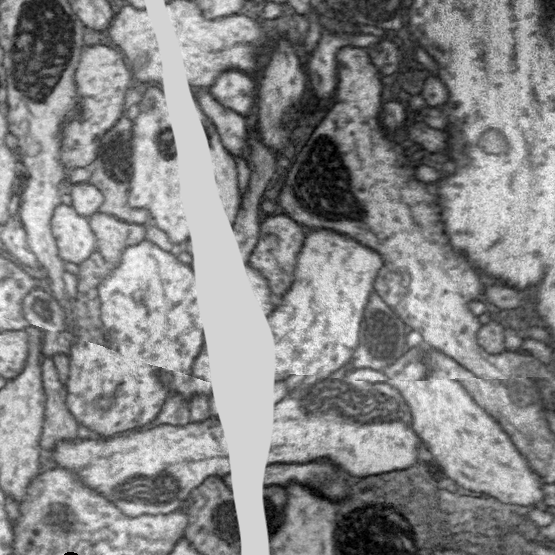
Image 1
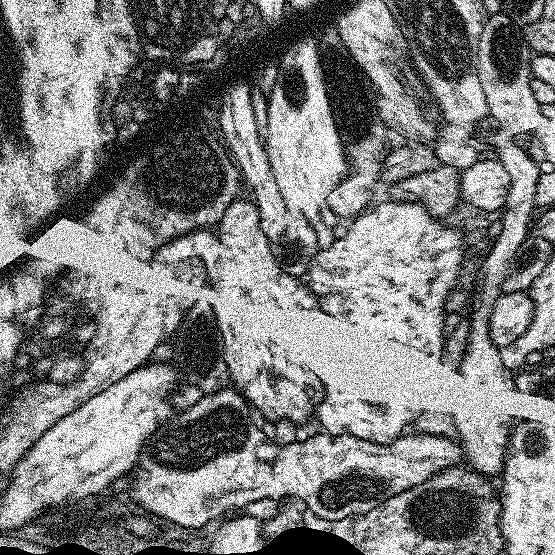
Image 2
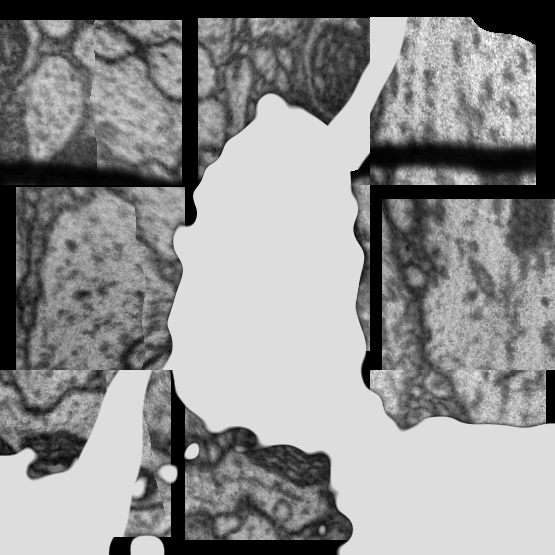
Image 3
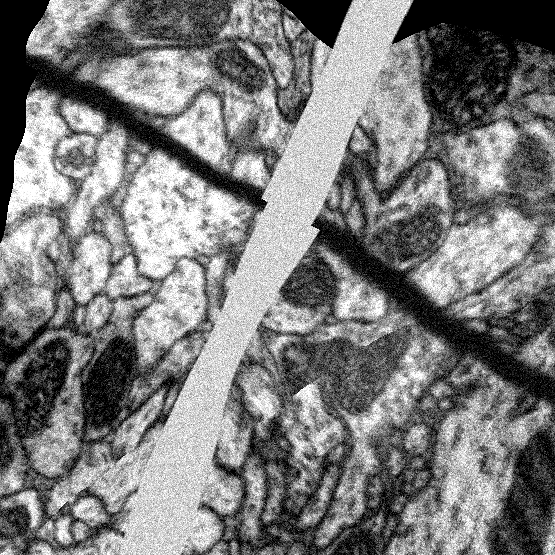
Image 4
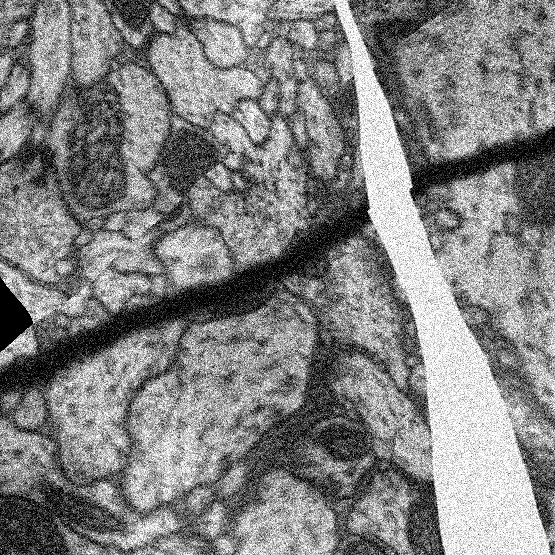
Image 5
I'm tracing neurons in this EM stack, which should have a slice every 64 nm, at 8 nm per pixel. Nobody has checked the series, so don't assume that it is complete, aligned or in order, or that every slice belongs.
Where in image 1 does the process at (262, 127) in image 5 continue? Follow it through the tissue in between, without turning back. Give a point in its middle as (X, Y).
(235, 90)

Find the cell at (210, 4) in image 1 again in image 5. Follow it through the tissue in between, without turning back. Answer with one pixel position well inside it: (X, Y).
(222, 44)

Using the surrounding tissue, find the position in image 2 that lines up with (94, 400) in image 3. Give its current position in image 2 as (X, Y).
(324, 444)

